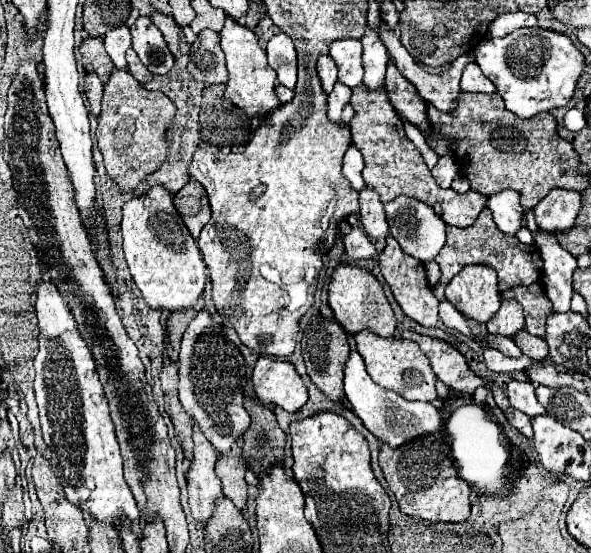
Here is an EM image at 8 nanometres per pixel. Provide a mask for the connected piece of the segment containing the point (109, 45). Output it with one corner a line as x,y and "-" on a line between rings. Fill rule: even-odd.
126,25
116,27
104,35
104,47
118,69
126,69
126,49
130,47
130,29

